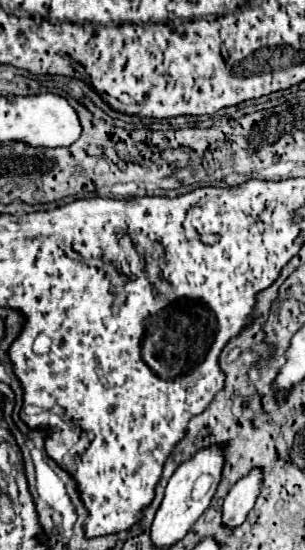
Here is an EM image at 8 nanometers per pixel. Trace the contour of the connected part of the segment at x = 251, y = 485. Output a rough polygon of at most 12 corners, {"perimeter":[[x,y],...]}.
{"perimeter":[[254,469],[230,489],[222,525],[246,521],[260,493],[262,471]]}

